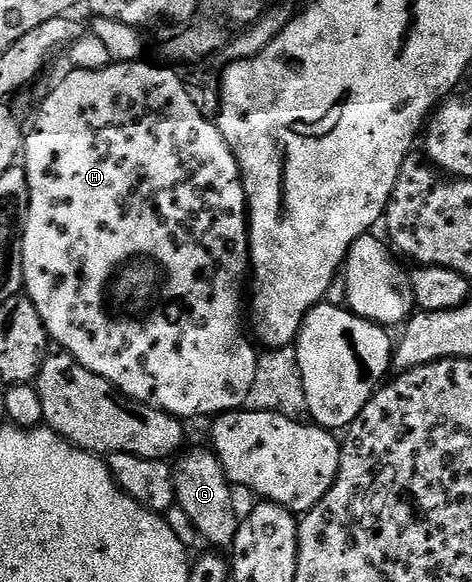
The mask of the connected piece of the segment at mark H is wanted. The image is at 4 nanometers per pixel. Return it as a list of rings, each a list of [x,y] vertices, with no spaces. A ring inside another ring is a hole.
[[[141,59],[121,64],[110,63],[106,69],[96,69],[95,71],[70,68],[69,74],[42,99],[41,106],[38,107],[37,114],[33,117],[33,126],[30,129],[28,126],[23,137],[23,168],[29,184],[29,208],[25,211],[25,227],[21,235],[21,258],[23,259],[23,279],[25,280],[23,289],[31,299],[31,303],[35,303],[35,311],[39,311],[39,317],[43,319],[45,330],[48,331],[50,338],[56,344],[58,341],[61,344],[58,346],[64,352],[72,355],[83,367],[87,367],[87,371],[107,379],[120,393],[125,393],[131,399],[142,401],[156,409],[162,409],[163,412],[170,413],[172,417],[182,419],[206,417],[209,419],[218,413],[232,413],[233,410],[242,408],[256,375],[259,353],[253,350],[254,342],[252,340],[249,342],[241,334],[241,292],[244,289],[246,292],[247,278],[251,273],[249,264],[249,204],[245,201],[245,188],[241,182],[239,163],[235,159],[231,147],[227,147],[227,139],[223,139],[216,124],[205,119],[199,113],[198,108],[191,103],[191,98],[187,95],[186,82],[181,81],[180,75],[172,73],[169,69],[160,69],[157,65],[144,65],[144,63],[145,61]]]

